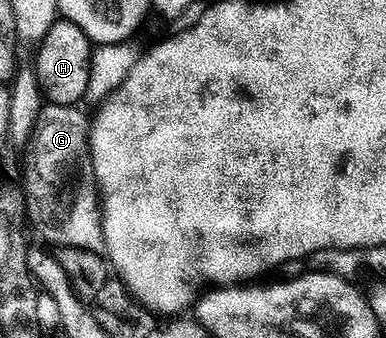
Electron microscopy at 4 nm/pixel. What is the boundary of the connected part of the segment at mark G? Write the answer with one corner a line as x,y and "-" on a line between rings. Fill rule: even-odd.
54,102
42,105
28,131
29,147
25,150
25,213
28,221
37,224
42,236
64,248
100,251
103,246
101,236
101,209
97,202
95,178
89,175
89,129
87,118
77,111
76,105
60,106

